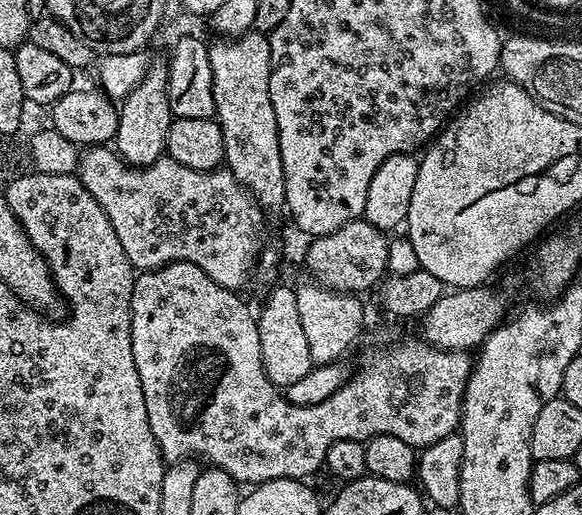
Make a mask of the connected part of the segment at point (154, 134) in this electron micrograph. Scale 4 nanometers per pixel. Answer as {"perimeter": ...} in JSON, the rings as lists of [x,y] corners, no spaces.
{"perimeter":[[[151,64],[144,78],[132,88],[119,106],[119,123],[113,139],[113,149],[128,166],[148,166],[164,157],[167,148],[167,133],[173,115],[167,95],[166,65]]]}

